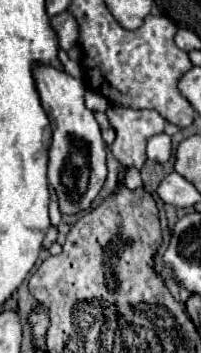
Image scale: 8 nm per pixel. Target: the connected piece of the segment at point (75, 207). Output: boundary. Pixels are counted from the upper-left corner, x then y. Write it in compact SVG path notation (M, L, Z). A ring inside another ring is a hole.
M34 63L32 73L34 73L34 81L36 81L36 89L38 89L42 107L46 111L50 127L52 127L52 145L48 151L48 181L58 193L62 213L86 211L90 207L92 199L102 189L104 179L106 179L106 147L100 137L100 127L98 127L92 111L86 109L86 105L84 105L84 83L80 79L74 79L72 75L64 73L62 69L56 69L56 67L44 65L44 63Z

